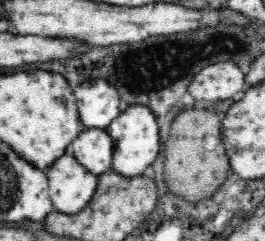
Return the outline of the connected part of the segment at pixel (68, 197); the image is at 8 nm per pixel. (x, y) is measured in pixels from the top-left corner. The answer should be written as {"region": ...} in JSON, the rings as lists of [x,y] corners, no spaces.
{"region":[[[71,150],[56,158],[45,171],[54,210],[65,214],[77,214],[93,198],[98,175],[89,172],[73,156]]]}

